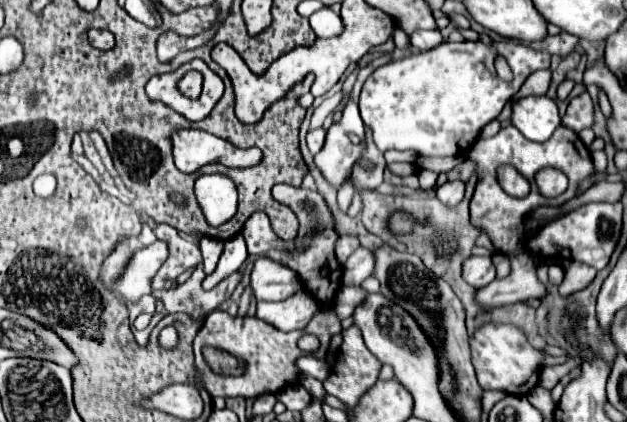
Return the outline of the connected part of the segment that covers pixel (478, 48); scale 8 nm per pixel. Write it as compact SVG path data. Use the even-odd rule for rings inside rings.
M461 41L461 43L441 43L435 49L419 51L409 57L389 61L377 67L363 85L359 97L359 109L363 123L371 129L375 145L385 153L389 149L415 151L421 157L463 157L487 123L497 119L503 105L519 91L525 79L537 69L549 69L551 55L547 51L535 51L531 47L501 41L485 45L481 41ZM503 55L513 71L511 81L503 81L495 71L495 57Z

